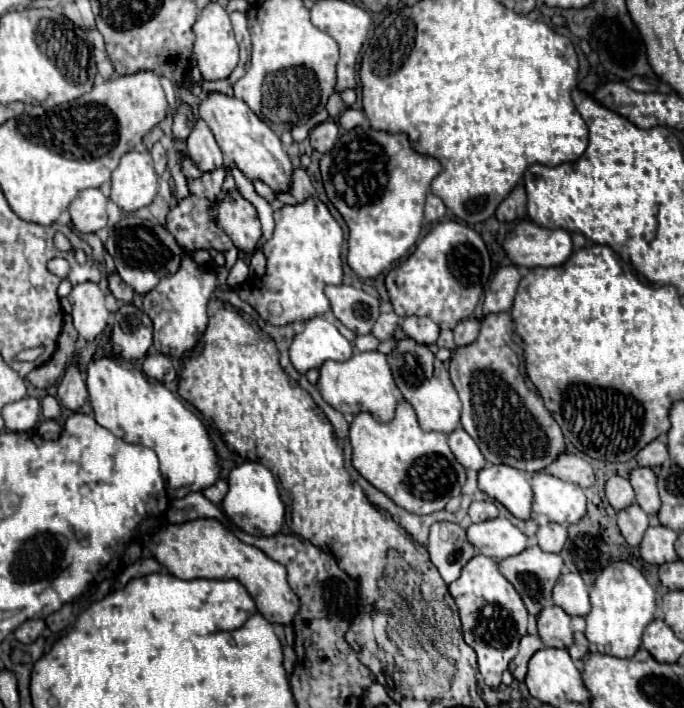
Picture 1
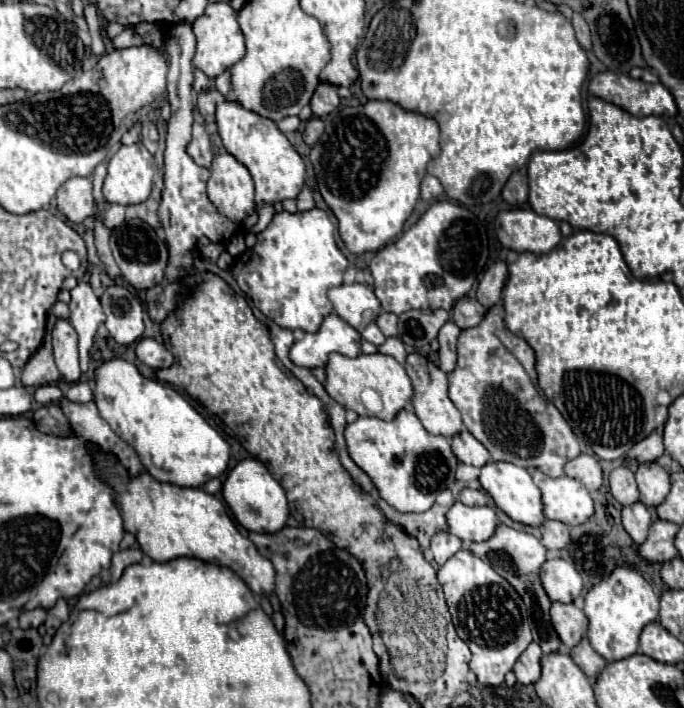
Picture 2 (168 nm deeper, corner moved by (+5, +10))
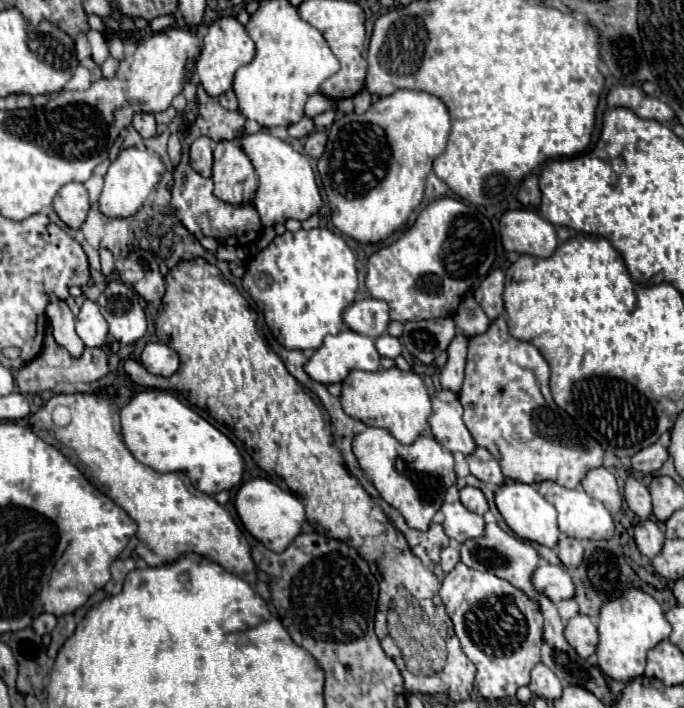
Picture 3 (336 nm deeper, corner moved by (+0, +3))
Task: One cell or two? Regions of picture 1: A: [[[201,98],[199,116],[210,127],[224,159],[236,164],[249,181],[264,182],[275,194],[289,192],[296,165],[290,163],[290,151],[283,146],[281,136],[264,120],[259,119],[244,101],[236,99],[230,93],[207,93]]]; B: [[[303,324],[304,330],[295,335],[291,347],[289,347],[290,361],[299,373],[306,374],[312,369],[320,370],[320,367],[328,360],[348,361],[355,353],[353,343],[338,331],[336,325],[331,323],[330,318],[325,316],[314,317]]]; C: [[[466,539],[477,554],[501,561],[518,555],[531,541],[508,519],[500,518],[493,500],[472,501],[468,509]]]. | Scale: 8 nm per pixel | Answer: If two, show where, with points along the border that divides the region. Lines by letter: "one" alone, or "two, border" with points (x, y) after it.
A: one
B: one
C: two, border (498, 516), (479, 522), (468, 521)

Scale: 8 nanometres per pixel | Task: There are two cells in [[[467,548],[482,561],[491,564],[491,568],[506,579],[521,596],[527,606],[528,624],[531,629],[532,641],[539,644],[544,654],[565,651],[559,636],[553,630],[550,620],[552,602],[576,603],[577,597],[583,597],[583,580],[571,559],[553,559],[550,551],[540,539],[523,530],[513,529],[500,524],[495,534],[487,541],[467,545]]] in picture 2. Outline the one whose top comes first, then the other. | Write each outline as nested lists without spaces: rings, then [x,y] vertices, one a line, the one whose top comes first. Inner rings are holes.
[[[500,524],[495,534],[487,541],[480,541],[467,545],[467,548],[479,557],[482,561],[491,564],[491,568],[506,579],[515,591],[521,596],[527,606],[528,624],[531,629],[532,641],[539,644],[544,654],[565,651],[564,645],[559,636],[553,630],[550,620],[551,600],[547,596],[541,583],[540,571],[543,564],[548,561],[550,551],[541,543],[540,539],[523,530],[513,529],[507,525]]]
[[[549,557],[540,571],[541,583],[551,602],[576,603],[583,597],[583,580],[571,559]]]

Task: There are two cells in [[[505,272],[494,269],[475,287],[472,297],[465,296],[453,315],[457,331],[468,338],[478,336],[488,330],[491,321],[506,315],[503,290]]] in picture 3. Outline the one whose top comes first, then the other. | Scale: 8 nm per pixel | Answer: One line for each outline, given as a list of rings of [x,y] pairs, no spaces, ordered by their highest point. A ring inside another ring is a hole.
[[[494,269],[483,279],[479,286],[475,287],[473,298],[482,307],[486,317],[490,321],[496,320],[499,316],[506,315],[503,290],[505,288],[505,272]]]
[[[468,296],[461,300],[461,304],[453,315],[453,322],[457,331],[462,332],[468,338],[486,332],[491,324],[476,299]]]

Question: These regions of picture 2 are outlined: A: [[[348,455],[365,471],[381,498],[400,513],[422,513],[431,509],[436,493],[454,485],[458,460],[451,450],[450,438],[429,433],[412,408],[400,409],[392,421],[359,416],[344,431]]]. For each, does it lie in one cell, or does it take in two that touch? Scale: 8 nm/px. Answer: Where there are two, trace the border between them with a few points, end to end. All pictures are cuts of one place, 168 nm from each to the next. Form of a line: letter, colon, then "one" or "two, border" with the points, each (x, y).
A: one

